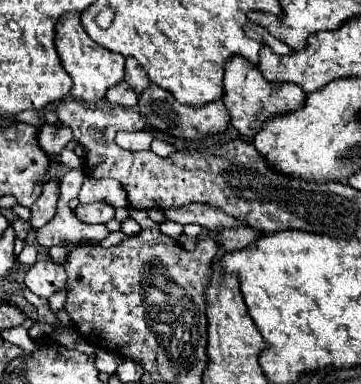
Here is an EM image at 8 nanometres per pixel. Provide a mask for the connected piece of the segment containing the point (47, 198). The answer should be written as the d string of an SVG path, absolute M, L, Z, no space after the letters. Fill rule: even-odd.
M54 177L54 179L44 183L44 191L42 191L40 199L36 199L34 205L30 207L30 211L32 211L30 225L34 229L44 227L54 217L58 197L60 197L60 177Z

